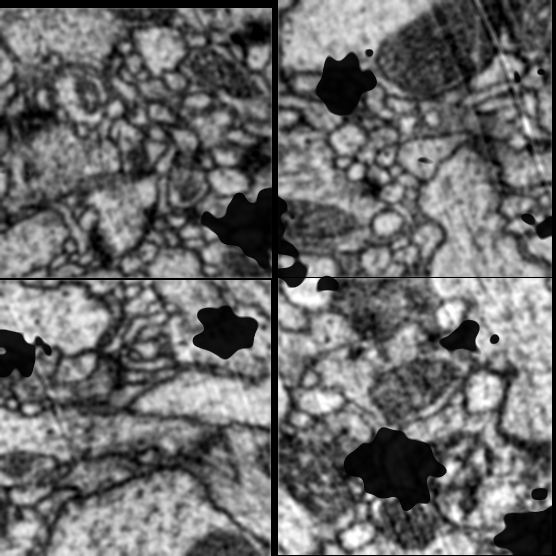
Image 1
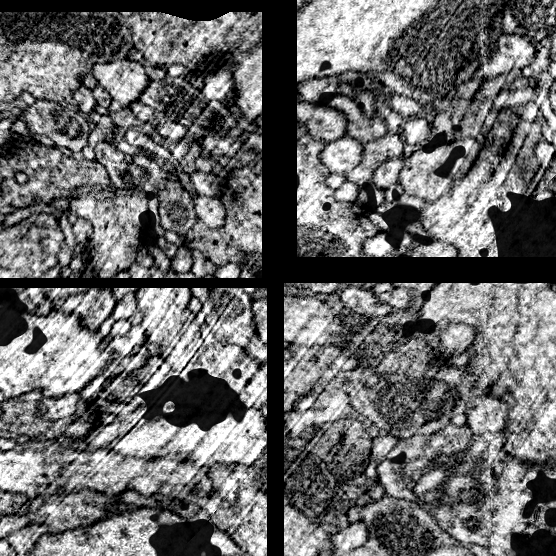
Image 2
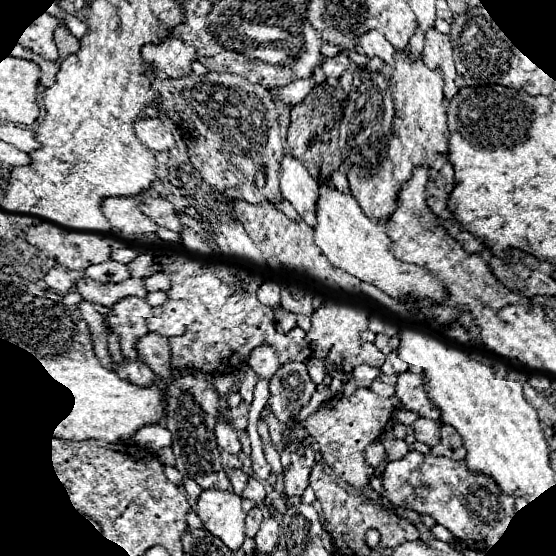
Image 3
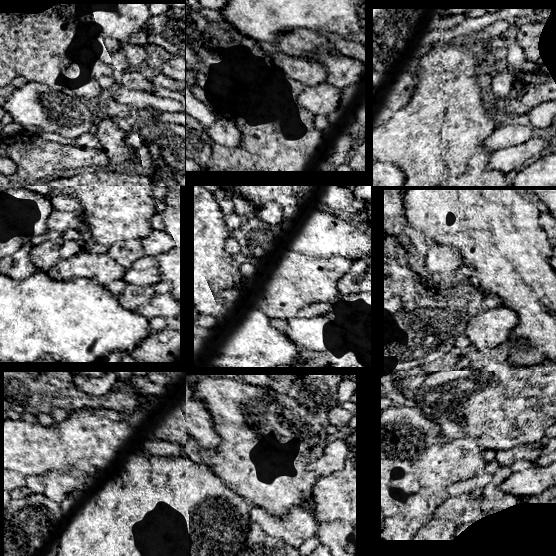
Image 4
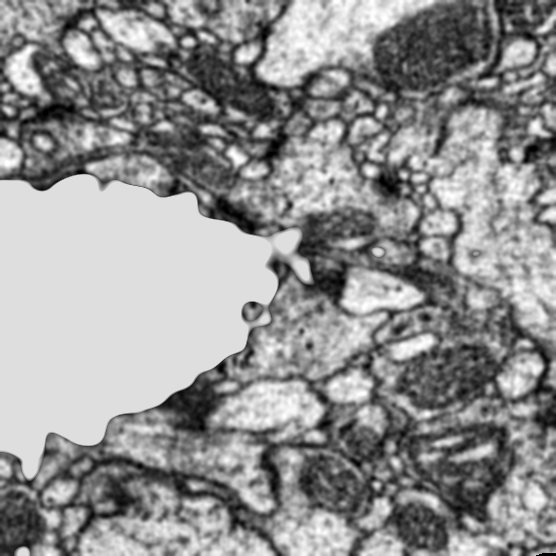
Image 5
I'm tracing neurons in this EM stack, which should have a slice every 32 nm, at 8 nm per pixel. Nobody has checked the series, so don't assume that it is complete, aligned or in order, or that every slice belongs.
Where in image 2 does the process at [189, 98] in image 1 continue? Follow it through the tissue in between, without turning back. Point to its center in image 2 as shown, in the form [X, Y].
[173, 131]

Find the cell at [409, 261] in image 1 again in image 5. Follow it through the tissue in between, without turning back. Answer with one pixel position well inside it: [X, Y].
[437, 248]

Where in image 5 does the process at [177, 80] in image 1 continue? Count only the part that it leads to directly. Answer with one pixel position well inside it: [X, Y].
[151, 80]

